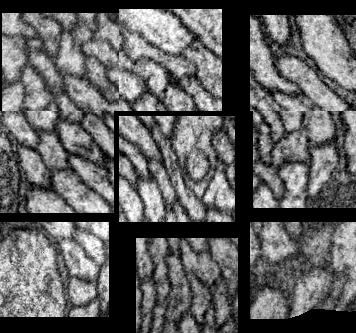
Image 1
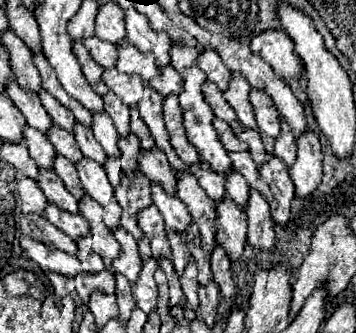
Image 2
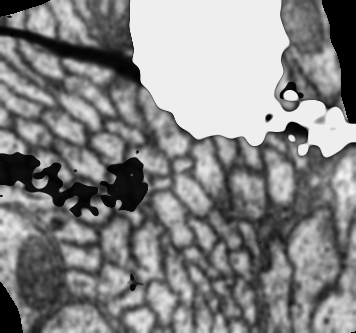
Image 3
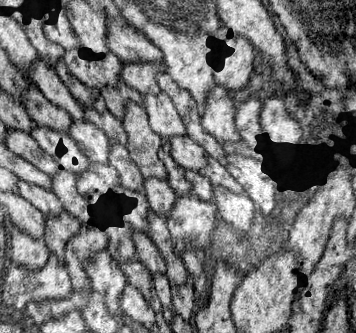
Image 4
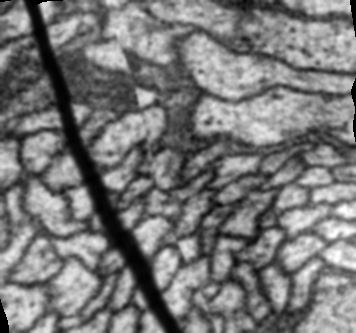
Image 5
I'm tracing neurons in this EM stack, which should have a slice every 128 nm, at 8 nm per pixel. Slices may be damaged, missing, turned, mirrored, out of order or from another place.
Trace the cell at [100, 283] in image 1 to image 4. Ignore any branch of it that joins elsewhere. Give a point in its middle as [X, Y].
[58, 233]

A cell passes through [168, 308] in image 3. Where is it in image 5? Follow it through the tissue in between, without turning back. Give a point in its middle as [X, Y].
[262, 252]

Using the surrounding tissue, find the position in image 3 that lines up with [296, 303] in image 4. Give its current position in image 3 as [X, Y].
[347, 232]

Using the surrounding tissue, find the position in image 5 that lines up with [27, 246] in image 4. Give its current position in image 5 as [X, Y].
[220, 319]

